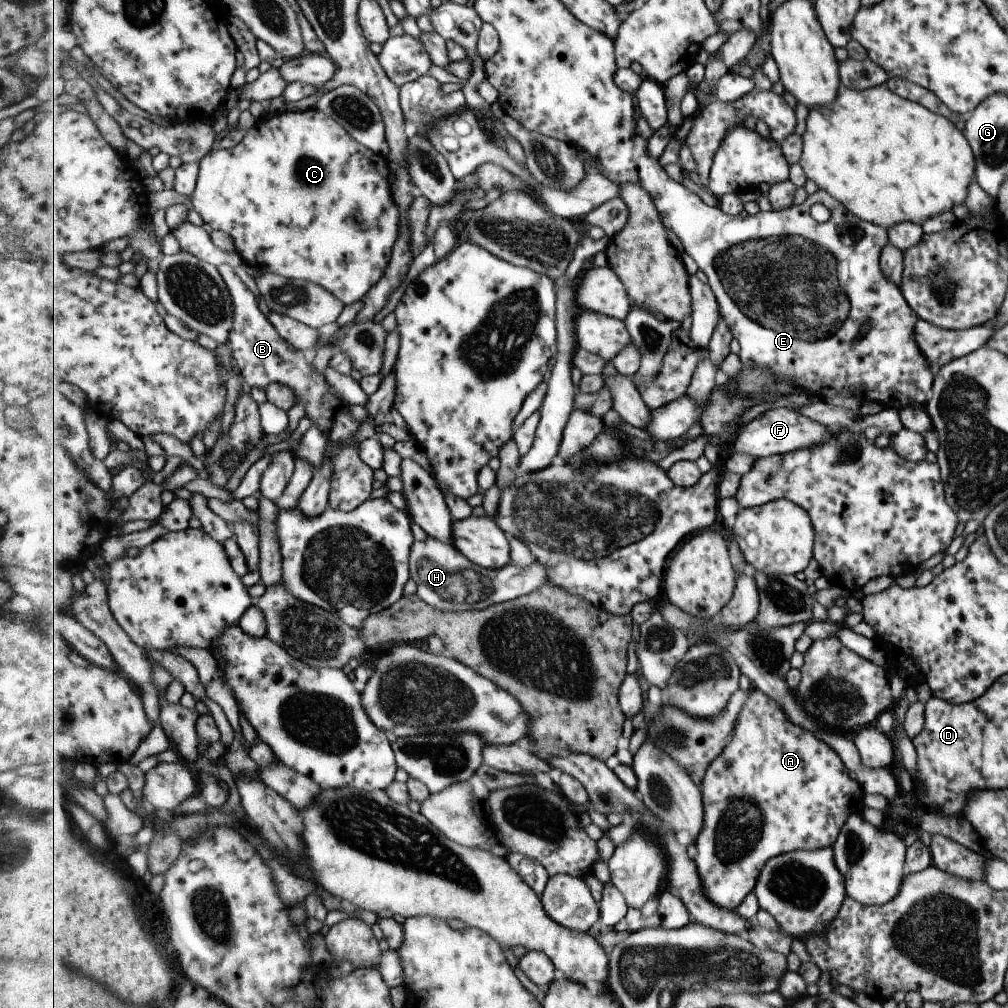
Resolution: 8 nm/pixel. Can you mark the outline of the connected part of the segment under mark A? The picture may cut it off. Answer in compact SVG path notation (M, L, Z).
M751 689L749 704L743 707L743 712L739 714L739 720L737 721L737 728L733 735L733 740L727 744L727 748L723 750L723 754L713 761L713 764L707 768L704 778L700 784L702 790L702 799L705 806L705 826L699 834L699 842L697 842L697 854L693 855L693 859L697 862L697 868L699 868L699 874L701 874L701 882L703 882L703 888L705 888L705 894L711 902L715 902L717 906L721 908L727 908L727 910L737 910L737 906L754 892L755 887L758 885L761 872L766 868L767 862L772 858L781 856L785 853L790 853L798 850L807 850L811 852L814 850L830 848L835 842L835 838L838 837L839 830L845 824L847 817L850 815L861 815L861 788L855 780L849 778L849 772L847 768L843 766L841 759L837 756L836 752L833 752L823 740L815 738L809 730L797 726L795 722L791 722L787 718L787 714L781 710L779 702L775 702L775 699L771 696L767 696L765 692L759 689Z

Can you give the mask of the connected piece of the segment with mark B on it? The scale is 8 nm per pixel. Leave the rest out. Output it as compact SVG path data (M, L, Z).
M223 264L218 269L231 291L233 308L235 308L229 345L242 378L251 388L266 389L269 384L277 382L277 384L289 386L295 392L305 412L309 412L310 422L315 422L315 426L323 430L323 434L326 434L329 440L329 448L335 452L333 456L335 474L331 480L330 506L343 512L355 510L371 498L373 482L375 482L373 468L369 468L359 456L360 444L355 444L351 440L359 432L360 421L353 418L349 410L350 404L339 400L339 396L327 384L325 375L315 370L312 356L302 350L297 350L280 336L275 326L269 322L268 316L259 310L255 294L239 278L239 274L233 270L232 265Z

